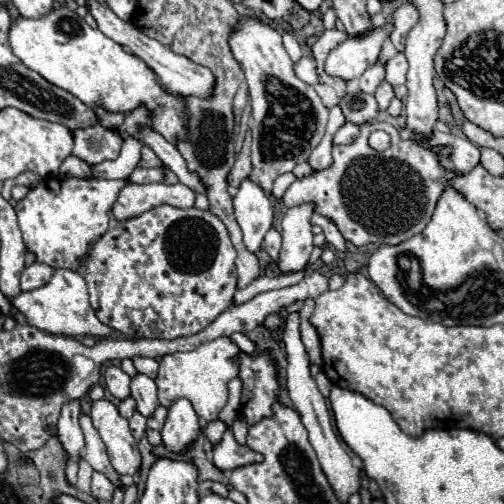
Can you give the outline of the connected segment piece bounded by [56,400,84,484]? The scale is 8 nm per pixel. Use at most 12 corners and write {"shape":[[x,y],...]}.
{"shape":[[68,400],[58,418],[58,438],[70,454],[66,478],[76,484],[84,448],[80,400]]}

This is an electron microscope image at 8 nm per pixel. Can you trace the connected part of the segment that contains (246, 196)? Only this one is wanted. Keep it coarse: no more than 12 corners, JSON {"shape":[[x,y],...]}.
{"shape":[[244,180],[234,214],[246,248],[256,252],[274,222],[274,210],[258,184]]}

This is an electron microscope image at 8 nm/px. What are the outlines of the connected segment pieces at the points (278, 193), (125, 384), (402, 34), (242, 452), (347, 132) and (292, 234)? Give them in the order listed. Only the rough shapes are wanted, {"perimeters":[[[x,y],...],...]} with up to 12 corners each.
{"perimeters":[[[294,174],[276,178],[272,194],[282,198],[288,186],[296,180]],[[110,366],[104,382],[118,400],[130,396],[130,376]],[[414,6],[394,12],[390,34],[396,50],[404,50],[406,32],[414,26]],[[232,430],[214,446],[212,460],[220,470],[258,462],[254,450],[240,446]],[[346,124],[334,134],[334,144],[352,144],[358,126]],[[312,204],[282,218],[282,274],[302,270],[312,252]]]}

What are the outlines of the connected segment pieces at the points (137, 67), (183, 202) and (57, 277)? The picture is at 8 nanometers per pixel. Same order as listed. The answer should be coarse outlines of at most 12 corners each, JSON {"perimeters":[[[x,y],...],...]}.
{"perimeters":[[[58,6],[10,26],[26,68],[84,104],[186,138],[182,96]],[[128,184],[112,216],[128,220],[154,206],[190,208],[184,184]],[[56,270],[46,286],[10,304],[30,326],[64,336],[106,338],[86,282]]]}

